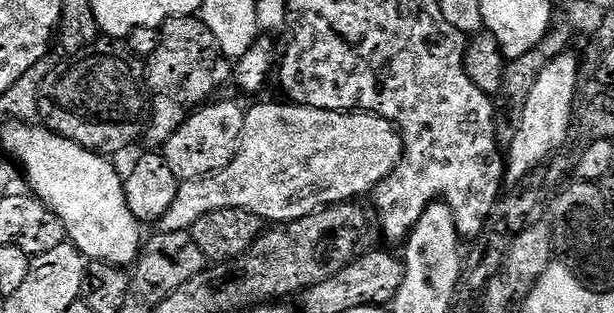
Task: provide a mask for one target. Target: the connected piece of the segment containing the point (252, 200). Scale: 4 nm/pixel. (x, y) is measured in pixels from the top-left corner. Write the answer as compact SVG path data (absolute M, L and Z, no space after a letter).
M289 101L281 102L258 103L246 111L236 157L214 175L185 180L179 186L172 205L168 205L158 220L158 231L189 231L196 221L200 221L200 217L204 217L204 213L212 213L216 209L244 209L260 220L271 219L269 222L274 225L291 223L293 219L308 217L322 207L348 203L362 197L358 195L369 196L402 160L401 134L384 117L352 111L325 111L301 107Z

